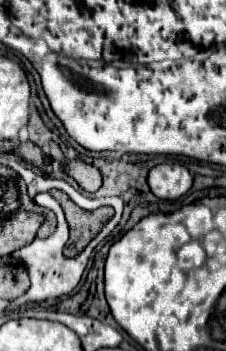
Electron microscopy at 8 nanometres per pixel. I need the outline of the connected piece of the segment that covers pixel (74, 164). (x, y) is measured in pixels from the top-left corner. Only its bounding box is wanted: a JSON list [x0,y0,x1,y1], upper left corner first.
[65,159,101,193]

